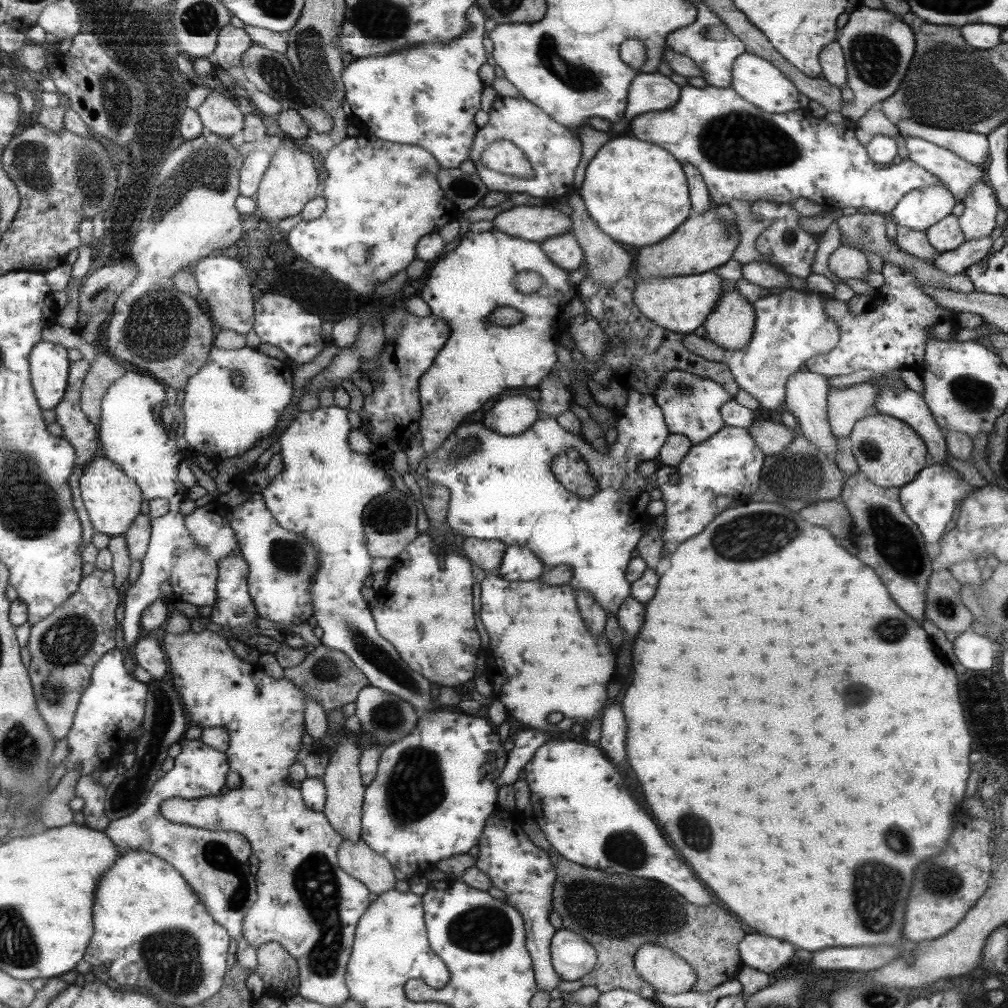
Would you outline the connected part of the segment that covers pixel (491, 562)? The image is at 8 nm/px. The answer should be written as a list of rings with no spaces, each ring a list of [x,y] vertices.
[[[466,537],[459,546],[476,566],[482,570],[499,570],[507,552],[507,544],[499,540],[482,540]]]

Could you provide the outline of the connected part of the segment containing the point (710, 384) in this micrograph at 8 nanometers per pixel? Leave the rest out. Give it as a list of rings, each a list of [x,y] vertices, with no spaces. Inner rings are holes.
[[[672,370],[664,376],[664,380],[658,387],[652,396],[655,398],[656,405],[663,409],[671,434],[683,434],[693,445],[700,444],[715,432],[722,430],[726,424],[721,415],[721,408],[726,402],[730,403],[734,400],[734,397],[713,380],[680,370]],[[678,386],[682,386],[683,392]]]

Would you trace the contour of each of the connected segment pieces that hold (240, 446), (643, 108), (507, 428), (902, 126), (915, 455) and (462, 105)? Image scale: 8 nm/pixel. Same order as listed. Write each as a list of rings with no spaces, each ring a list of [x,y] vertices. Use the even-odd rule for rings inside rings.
[[[247,346],[236,350],[214,348],[208,363],[196,375],[190,378],[187,387],[185,388],[186,396],[182,409],[182,417],[184,417],[185,423],[183,436],[187,440],[189,452],[202,452],[202,454],[210,457],[211,460],[217,459],[221,462],[228,458],[234,458],[234,456],[242,456],[244,452],[254,448],[254,446],[256,446],[256,444],[258,444],[262,438],[266,438],[268,434],[272,434],[272,430],[274,430],[276,425],[279,424],[282,412],[284,412],[284,409],[290,404],[293,393],[293,372],[294,370],[285,361],[270,358],[270,356],[262,354],[262,352],[259,352],[256,348],[249,348]],[[235,372],[236,374],[240,375],[240,378],[242,378],[242,386],[238,386],[238,388],[236,388],[236,386],[232,383],[232,375]]]
[[[659,71],[640,72],[631,84],[625,117],[631,121],[646,112],[664,112],[679,102],[682,87]]]
[[[502,395],[496,404],[485,413],[482,423],[508,436],[530,430],[538,418],[536,404],[528,396]]]
[[[908,118],[900,121],[896,126],[904,138],[918,137],[932,141],[975,165],[986,162],[986,158],[988,158],[989,140],[986,135],[933,128],[930,125],[922,125],[914,120],[908,120]]]
[[[876,413],[866,416],[855,424],[851,432],[852,454],[861,473],[882,488],[902,488],[911,483],[926,466],[926,446],[923,437],[906,424],[886,414]]]
[[[478,4],[467,11],[470,27],[452,42],[422,43],[408,50],[400,50],[388,56],[368,56],[358,58],[347,66],[343,82],[347,86],[347,98],[342,106],[347,120],[362,133],[380,137],[382,140],[398,144],[416,145],[431,152],[439,161],[442,170],[456,168],[471,158],[476,135],[479,134],[474,124],[474,114],[480,110],[480,96],[484,90],[478,70],[486,64],[484,40],[484,22],[486,16]]]

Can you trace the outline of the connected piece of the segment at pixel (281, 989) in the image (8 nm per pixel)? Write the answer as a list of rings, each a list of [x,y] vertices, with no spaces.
[[[278,942],[258,947],[258,967],[254,971],[264,982],[265,995],[281,1000],[299,994],[299,968]]]

